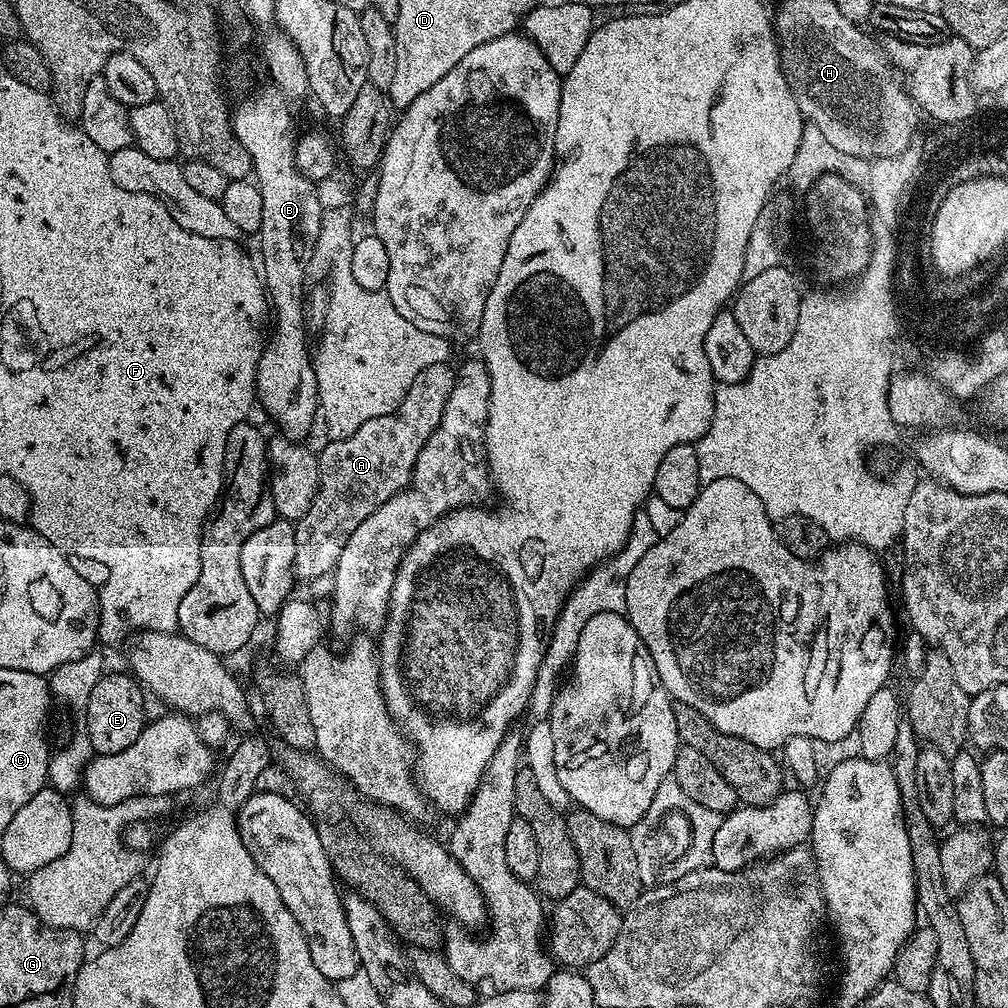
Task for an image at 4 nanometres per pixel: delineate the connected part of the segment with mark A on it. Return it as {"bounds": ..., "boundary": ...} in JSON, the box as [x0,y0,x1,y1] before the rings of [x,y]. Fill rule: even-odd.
{"bounds":[293,363,456,582],"boundary":[[[451,363],[426,366],[426,370],[414,378],[410,390],[406,390],[406,398],[402,398],[394,412],[370,418],[370,422],[362,422],[350,438],[328,440],[325,448],[319,449],[318,494],[314,502],[310,502],[310,510],[306,510],[304,517],[294,524],[297,556],[293,566],[301,581],[311,582],[319,576],[329,575],[335,569],[342,546],[346,546],[350,534],[354,534],[354,530],[358,530],[358,526],[362,526],[362,522],[370,518],[382,502],[394,498],[394,494],[411,484],[418,454],[422,446],[426,446],[430,434],[434,434],[455,381],[456,373]]]}

